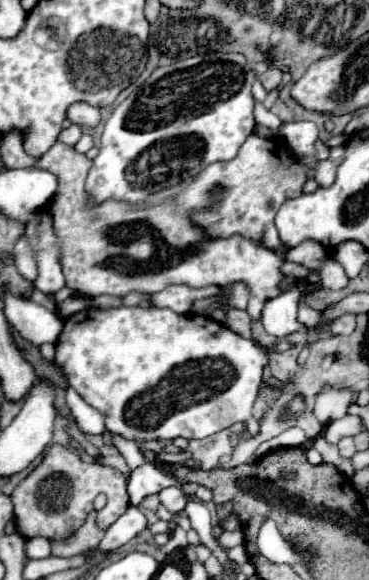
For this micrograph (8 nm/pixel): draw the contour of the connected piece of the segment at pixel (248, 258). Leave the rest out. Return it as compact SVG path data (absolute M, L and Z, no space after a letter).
M55 142L39 158L37 166L53 170L59 178L59 188L49 208L53 208L53 226L59 238L67 286L79 290L83 296L95 298L109 294L121 298L131 290L153 294L171 284L203 288L241 280L249 286L247 312L253 320L259 320L265 302L283 292L281 282L287 276L281 272L281 266L287 260L277 252L241 236L207 240L203 232L189 222L189 216L169 200L145 210L129 210L127 206L131 204L127 202L103 202L97 208L89 208L85 198L85 174L91 160L61 142Z

